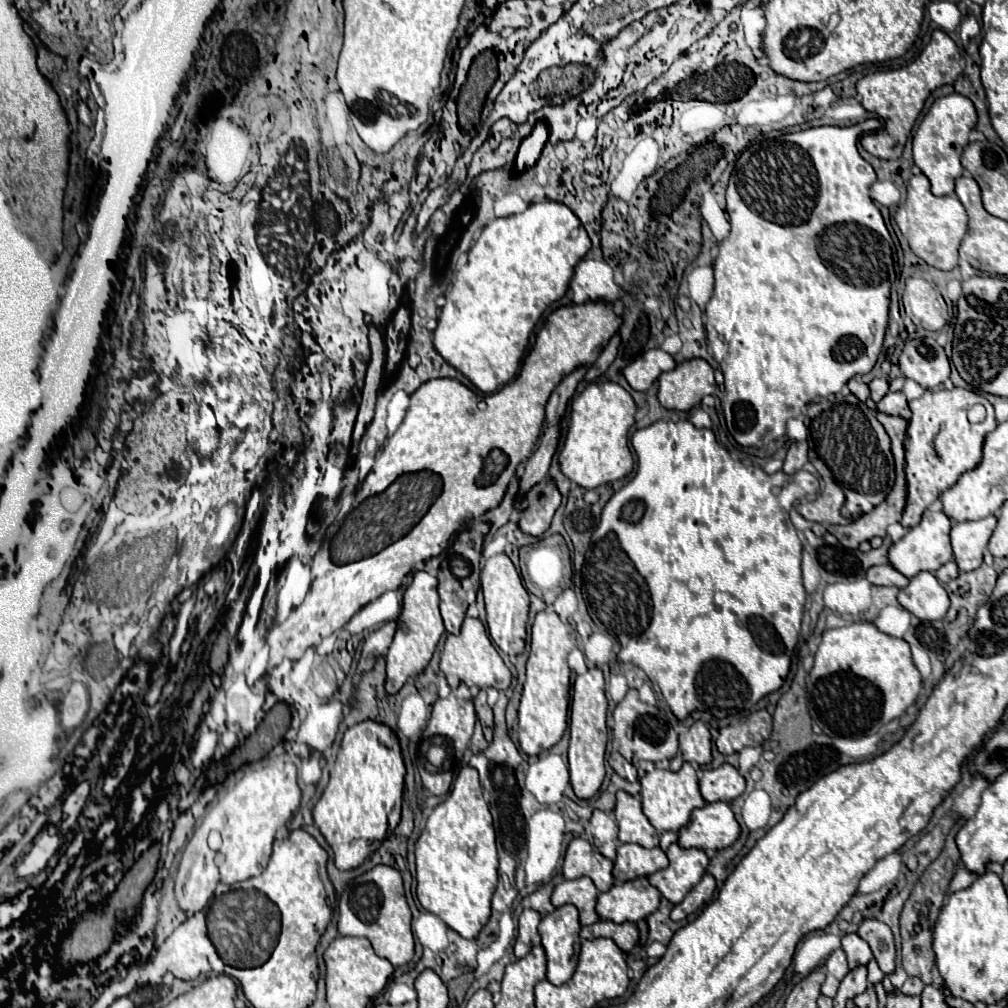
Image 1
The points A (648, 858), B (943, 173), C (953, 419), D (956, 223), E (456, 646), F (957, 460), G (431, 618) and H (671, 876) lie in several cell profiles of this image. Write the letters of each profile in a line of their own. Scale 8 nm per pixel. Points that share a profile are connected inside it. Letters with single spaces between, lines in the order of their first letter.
A
B
C F
D
E
G
H

